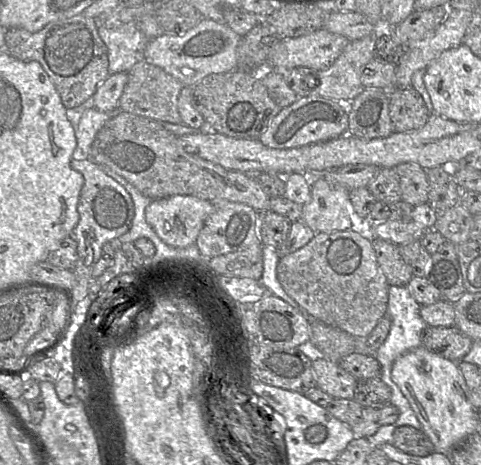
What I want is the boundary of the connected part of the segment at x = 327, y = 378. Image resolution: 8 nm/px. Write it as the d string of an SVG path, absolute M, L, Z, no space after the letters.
M326 358L312 363L316 387L338 399L354 399L358 380L344 370L339 363Z

